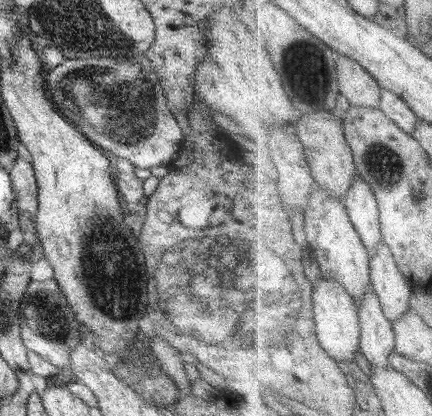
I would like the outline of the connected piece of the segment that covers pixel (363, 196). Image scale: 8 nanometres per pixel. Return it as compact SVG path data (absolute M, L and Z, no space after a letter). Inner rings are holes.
M358 177L350 189L347 197L348 210L352 215L354 225L358 225L358 231L362 237L366 237L366 245L370 249L378 249L380 241L384 241L382 235L382 225L380 225L380 203L376 193L372 191L372 185L366 183L362 177Z

